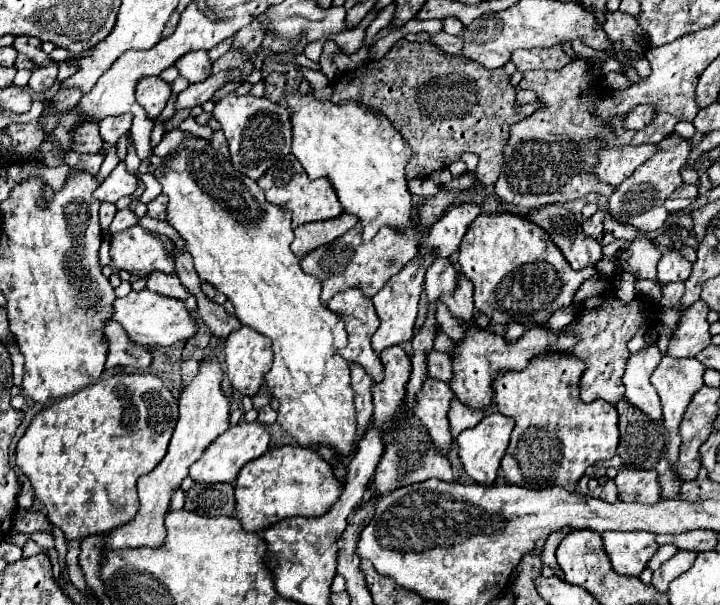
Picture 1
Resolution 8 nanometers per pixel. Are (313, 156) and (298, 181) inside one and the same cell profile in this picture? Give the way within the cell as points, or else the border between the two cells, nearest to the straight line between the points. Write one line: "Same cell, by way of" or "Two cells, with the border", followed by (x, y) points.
Two cells, with the border (291, 153), (304, 167), (305, 173), (308, 174), (310, 180), (317, 180), (321, 177), (328, 178), (345, 211)

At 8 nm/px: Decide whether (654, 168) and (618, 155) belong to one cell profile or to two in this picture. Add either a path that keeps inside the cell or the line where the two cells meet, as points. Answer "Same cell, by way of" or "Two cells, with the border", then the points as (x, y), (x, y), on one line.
Two cells, with the border (615, 189), (624, 180), (627, 180), (638, 166), (641, 166), (657, 154), (657, 143)

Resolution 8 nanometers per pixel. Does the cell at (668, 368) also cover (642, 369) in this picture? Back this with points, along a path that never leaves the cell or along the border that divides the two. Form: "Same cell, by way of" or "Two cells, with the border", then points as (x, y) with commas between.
Two cells, with the border (663, 356), (662, 361), (652, 374), (651, 383), (660, 397), (663, 425), (667, 434), (666, 438)

